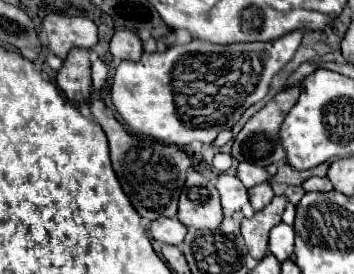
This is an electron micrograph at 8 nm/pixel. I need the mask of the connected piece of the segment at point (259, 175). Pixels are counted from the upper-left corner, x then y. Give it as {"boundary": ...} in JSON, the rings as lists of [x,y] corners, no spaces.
{"boundary":[[[241,162],[239,168],[237,168],[237,178],[243,182],[245,188],[251,188],[251,186],[255,186],[255,184],[269,182],[269,180],[271,180],[271,174],[269,174],[265,168],[257,168],[257,166],[253,166],[253,164]]]}

